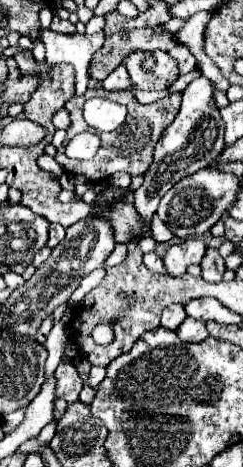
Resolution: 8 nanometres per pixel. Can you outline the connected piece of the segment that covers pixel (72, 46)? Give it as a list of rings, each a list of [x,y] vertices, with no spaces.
[[[41,30],[41,40],[47,48],[47,64],[73,64],[75,68],[75,80],[77,80],[77,94],[83,94],[87,90],[87,66],[91,56],[101,48],[105,42],[105,32],[99,30],[91,36],[61,36],[53,30]]]

